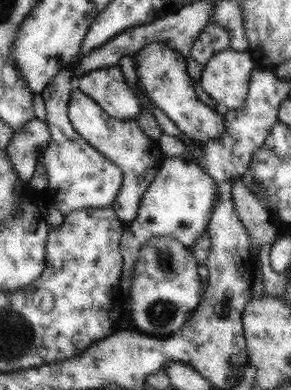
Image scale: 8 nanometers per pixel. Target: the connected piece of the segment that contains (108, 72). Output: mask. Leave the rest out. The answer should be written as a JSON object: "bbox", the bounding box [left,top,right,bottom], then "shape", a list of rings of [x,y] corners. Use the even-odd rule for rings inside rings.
{"bbox":[78,63,143,120],"shape":[[[119,63],[103,69],[90,70],[78,80],[81,93],[93,99],[107,115],[119,120],[137,120],[143,106],[131,91]]]}

